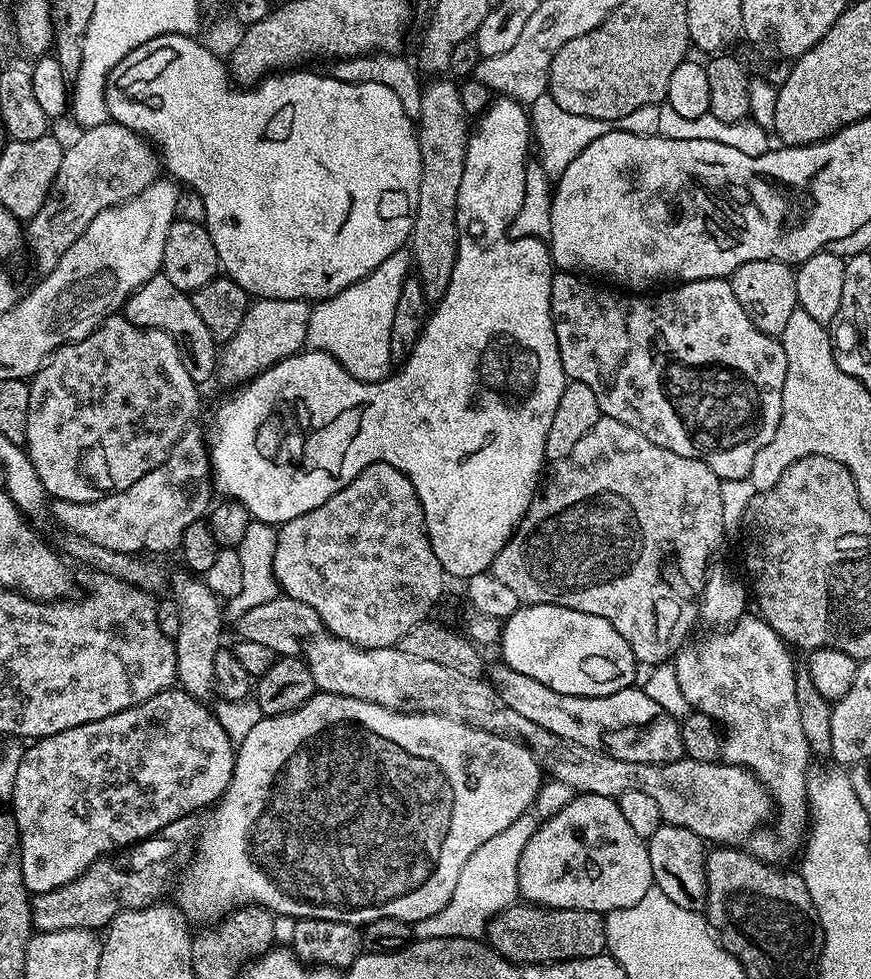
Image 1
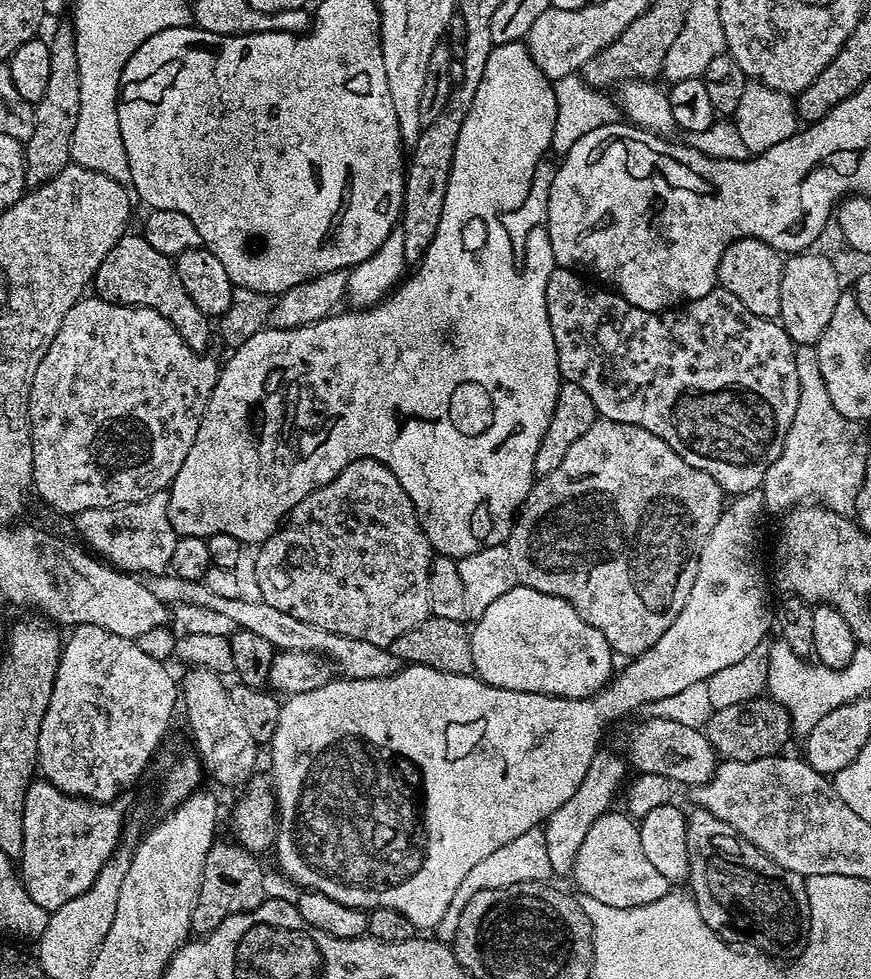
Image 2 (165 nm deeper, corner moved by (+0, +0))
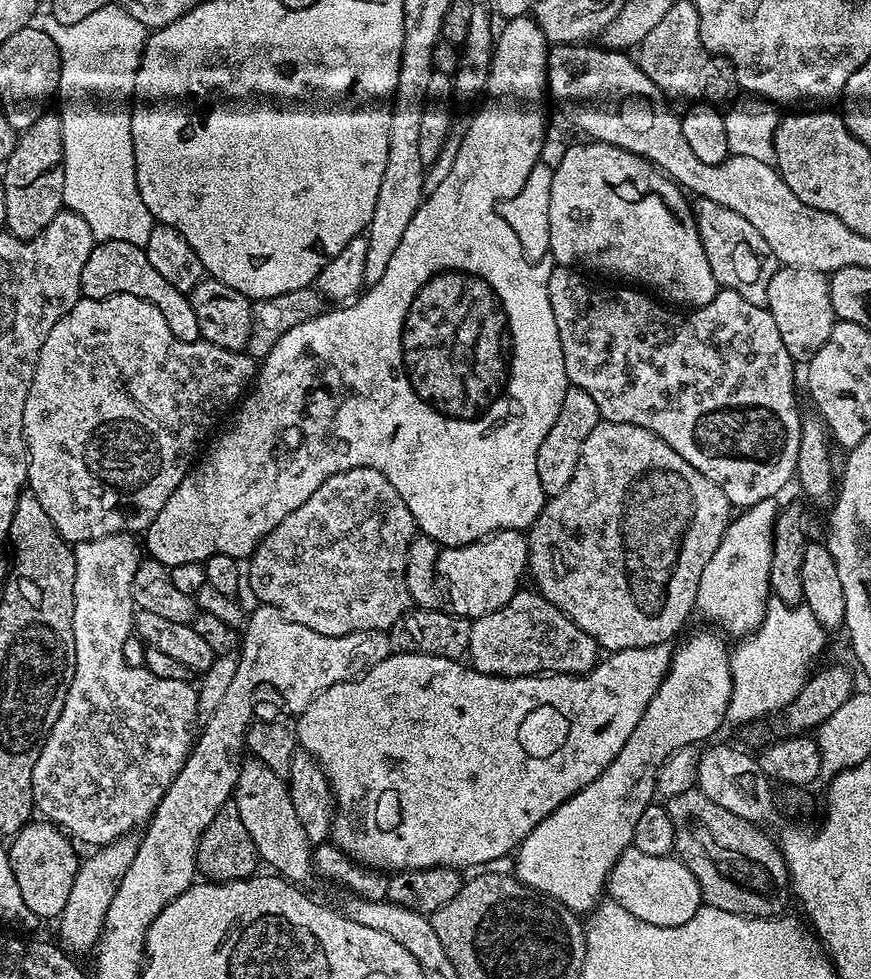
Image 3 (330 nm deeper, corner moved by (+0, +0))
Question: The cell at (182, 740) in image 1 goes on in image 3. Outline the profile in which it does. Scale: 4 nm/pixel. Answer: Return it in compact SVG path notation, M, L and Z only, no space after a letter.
M29 822L21 832L11 837L7 845L8 861L14 870L14 882L18 882L18 890L22 893L22 902L26 902L26 907L41 921L55 921L66 906L81 857L76 856L77 845L55 824L36 823Z

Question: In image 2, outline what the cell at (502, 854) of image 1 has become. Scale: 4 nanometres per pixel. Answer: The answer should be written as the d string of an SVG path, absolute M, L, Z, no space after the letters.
M543 827L526 830L526 834L518 834L518 838L513 838L506 842L506 846L498 846L482 862L467 871L466 878L462 878L462 883L454 894L454 899L450 901L450 907L446 914L442 914L442 922L434 930L435 939L451 942L458 934L458 922L462 918L462 910L466 910L466 902L478 894L478 890L498 890L498 886L514 886L518 882L534 882L543 880L545 882L553 879L554 873L550 866L550 857L546 850L546 834Z

